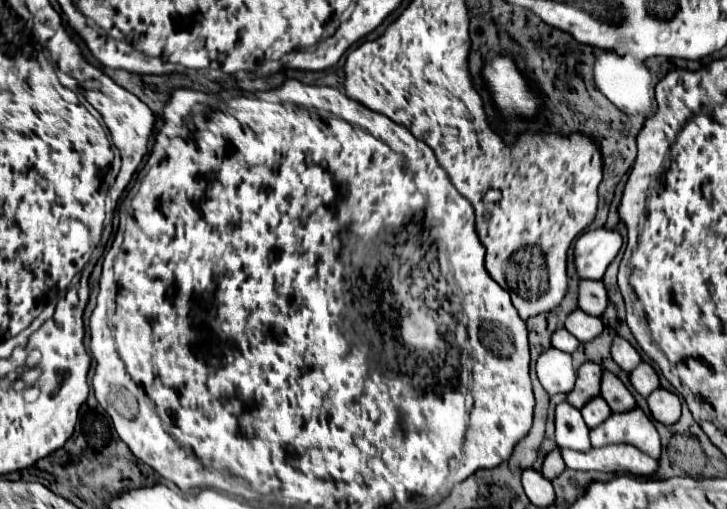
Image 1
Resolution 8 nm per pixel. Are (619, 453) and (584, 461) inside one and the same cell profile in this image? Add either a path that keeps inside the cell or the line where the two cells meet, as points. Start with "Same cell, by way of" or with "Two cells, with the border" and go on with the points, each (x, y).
Same cell, by way of (602, 462)

